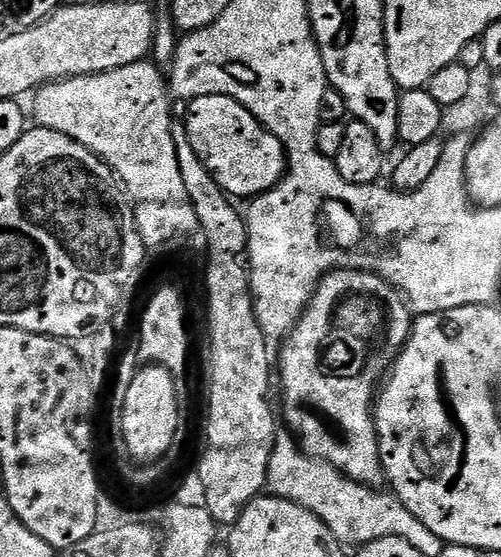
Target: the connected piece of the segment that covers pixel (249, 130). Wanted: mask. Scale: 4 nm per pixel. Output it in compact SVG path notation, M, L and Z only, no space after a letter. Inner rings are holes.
M200 96L189 103L184 119L196 156L231 199L253 200L273 190L286 176L286 150L244 104L228 96Z

